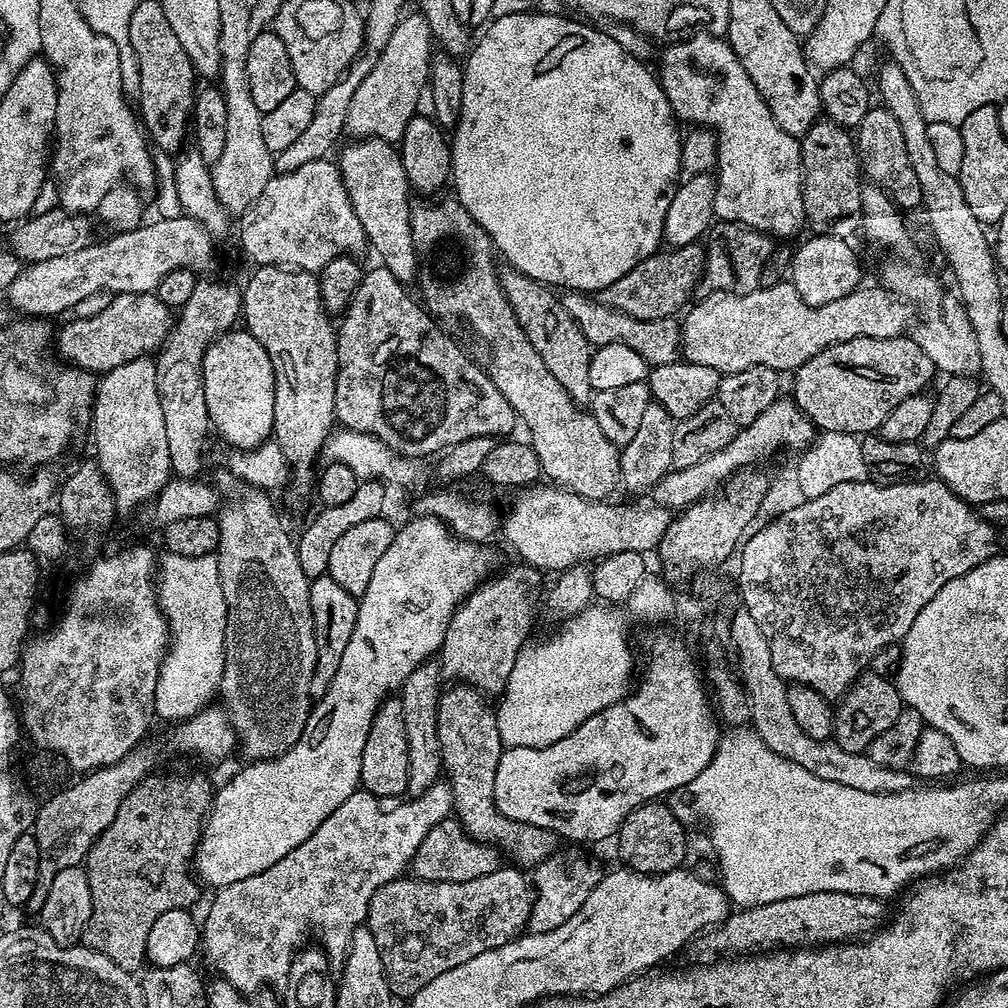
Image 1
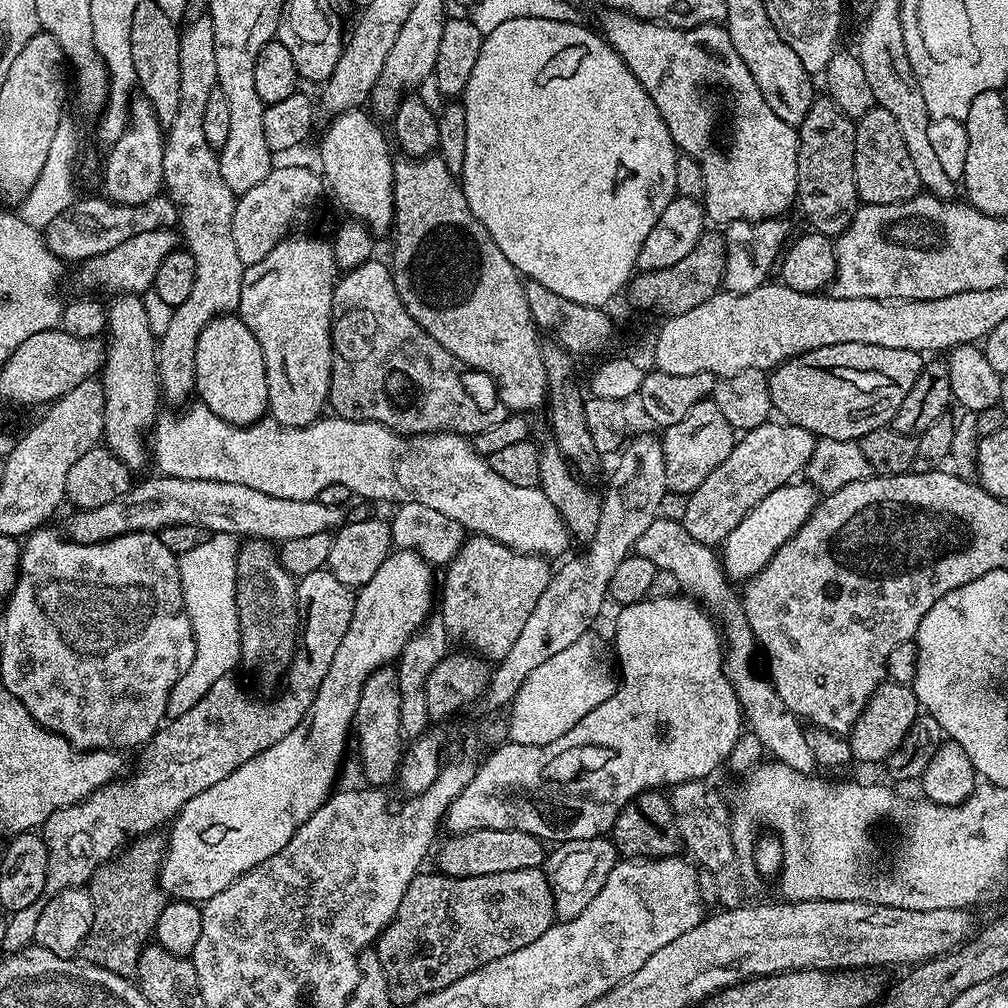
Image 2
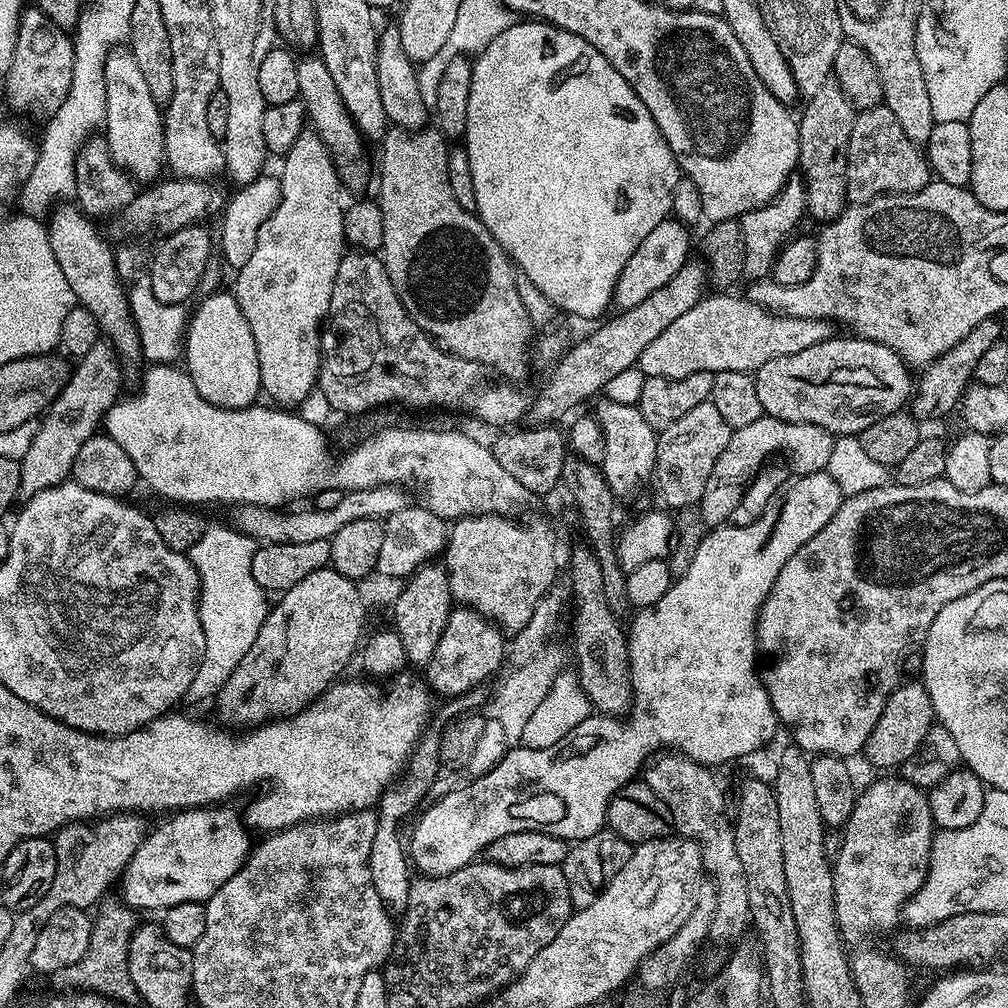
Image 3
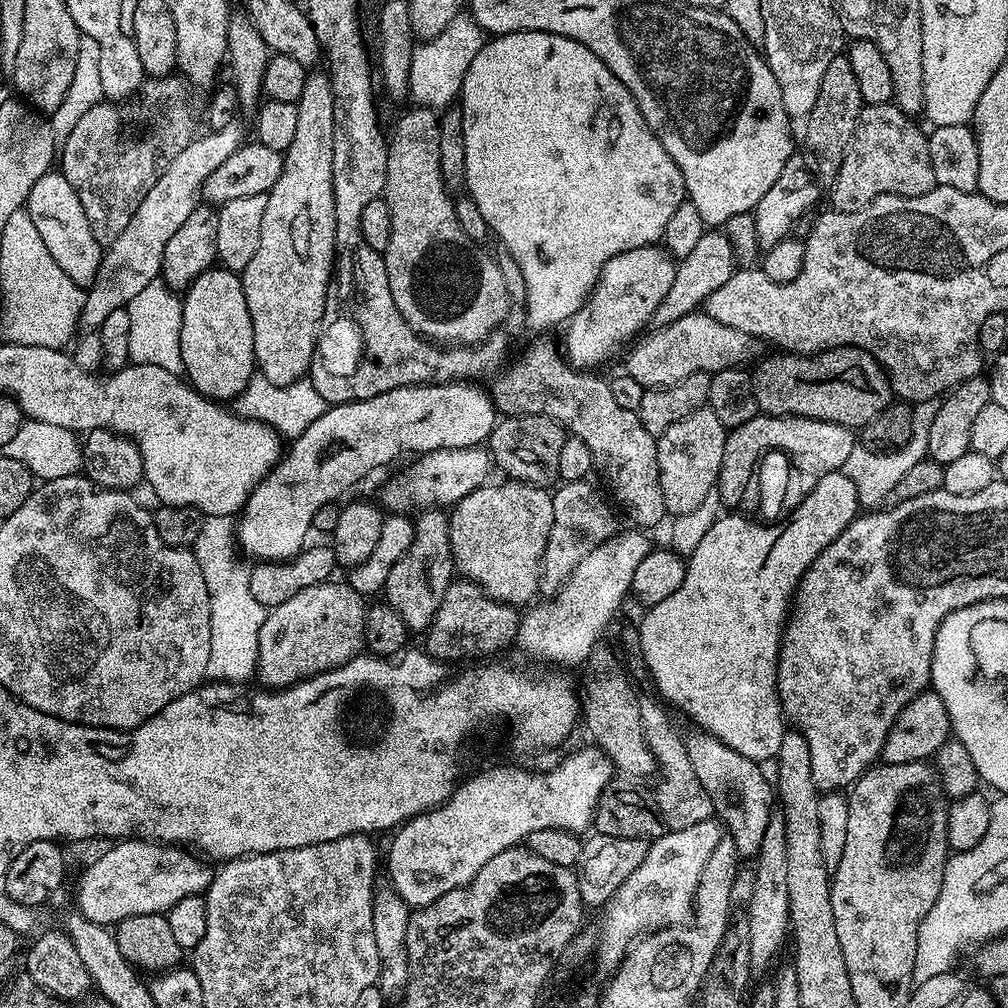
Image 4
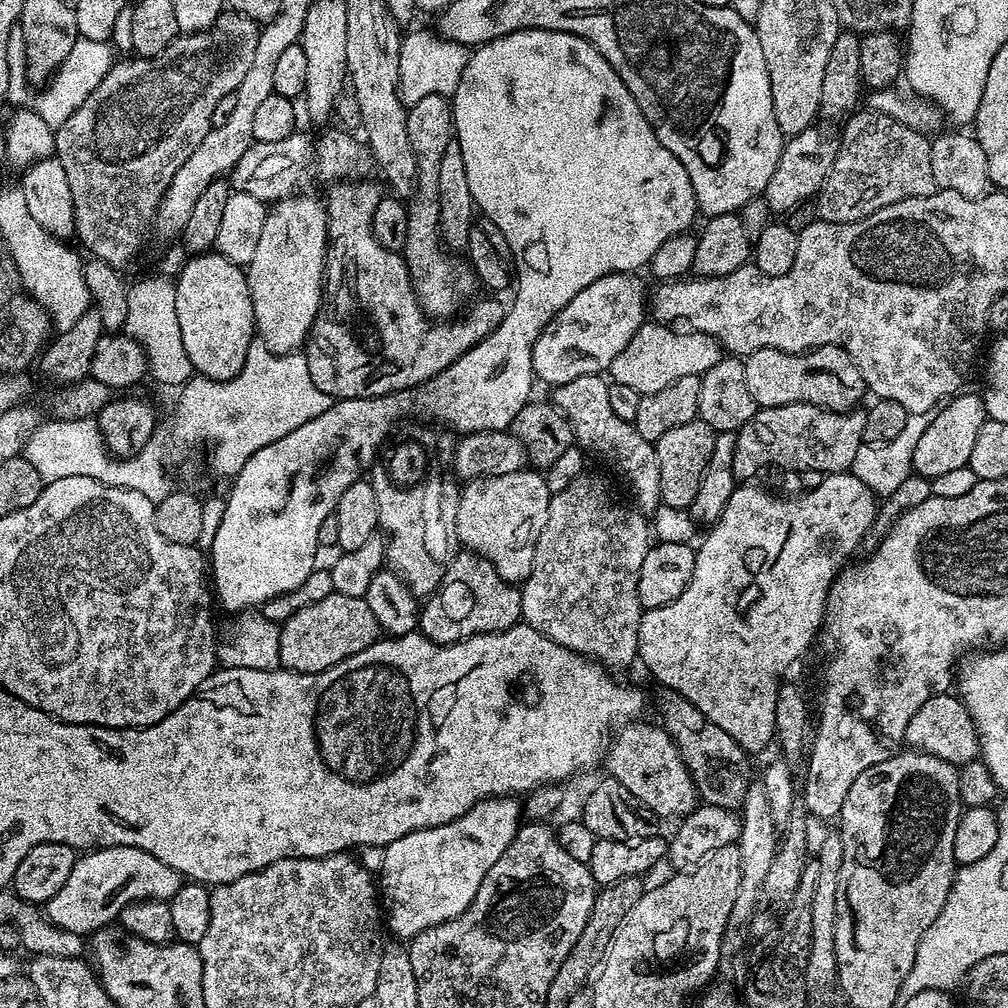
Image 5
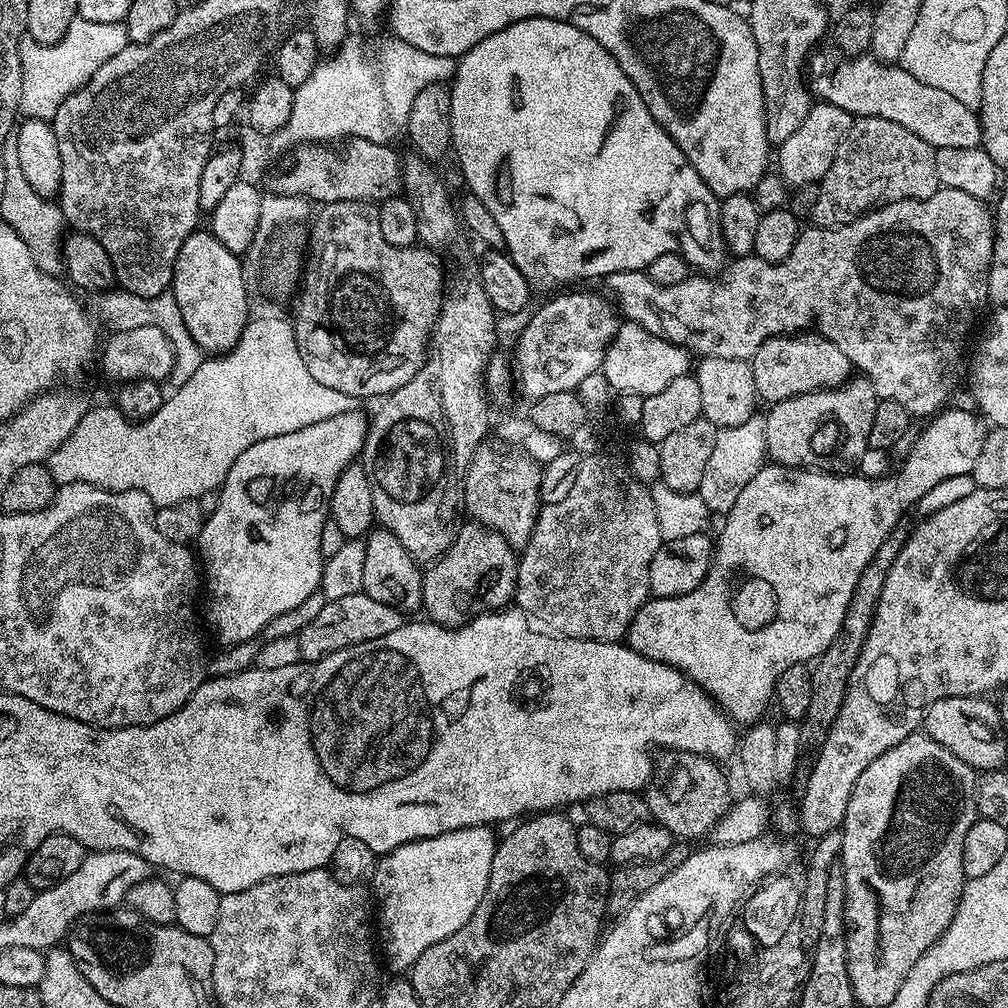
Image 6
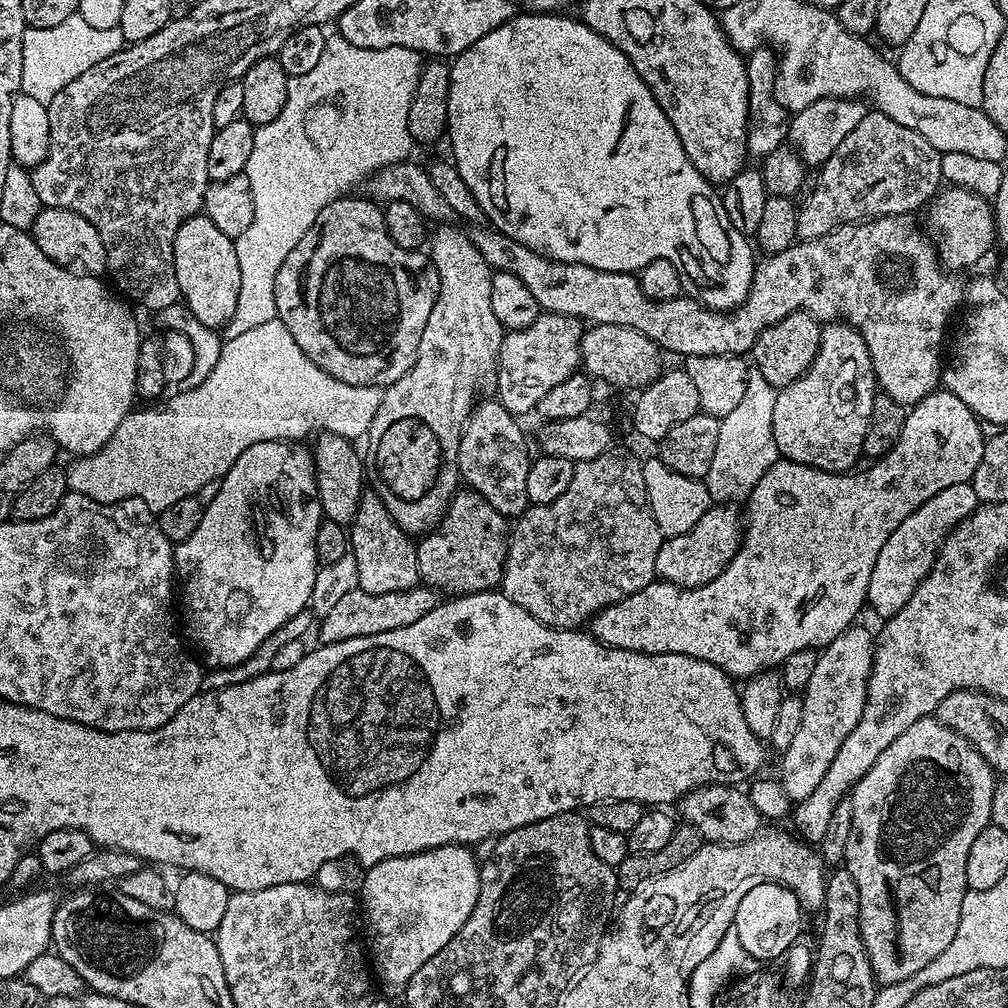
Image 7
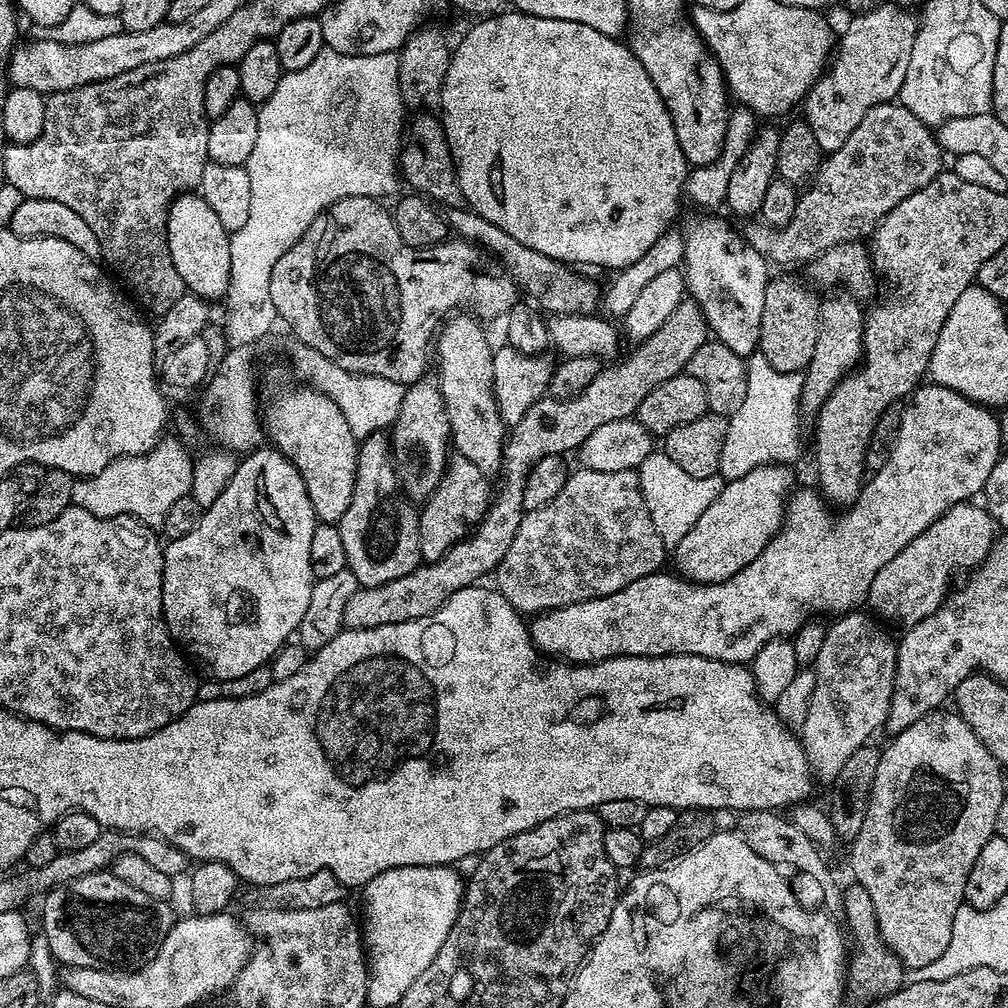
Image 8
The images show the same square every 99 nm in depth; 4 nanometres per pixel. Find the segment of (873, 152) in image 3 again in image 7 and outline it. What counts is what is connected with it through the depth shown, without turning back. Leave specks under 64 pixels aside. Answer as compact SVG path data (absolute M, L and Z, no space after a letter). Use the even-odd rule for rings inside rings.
M865 111L862 122L842 138L842 146L830 154L826 163L819 165L820 177L796 213L797 237L813 240L844 224L878 216L916 214L941 191L941 155L922 134L894 122L885 112Z

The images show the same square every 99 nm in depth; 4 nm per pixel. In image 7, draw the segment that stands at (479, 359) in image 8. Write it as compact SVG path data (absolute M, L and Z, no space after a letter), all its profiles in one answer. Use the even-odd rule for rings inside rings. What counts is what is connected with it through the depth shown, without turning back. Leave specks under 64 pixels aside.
M481 399L473 407L468 423L464 426L464 433L460 436L458 450L460 478L471 491L482 494L482 498L486 498L486 502L490 502L490 506L494 506L494 510L498 510L505 518L519 518L530 507L526 494L526 474L530 470L533 457L528 456L528 444L524 441L523 430L520 429L521 421L505 410L499 399L491 399Z

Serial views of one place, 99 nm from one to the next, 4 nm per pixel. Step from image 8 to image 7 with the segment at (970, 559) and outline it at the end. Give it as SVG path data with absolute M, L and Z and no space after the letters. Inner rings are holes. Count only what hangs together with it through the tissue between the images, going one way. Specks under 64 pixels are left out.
M970 482L955 483L933 498L928 498L890 534L879 551L878 562L875 563L868 587L867 601L880 617L893 616L910 600L914 590L931 570L945 537L966 517L972 515L979 505L980 501Z

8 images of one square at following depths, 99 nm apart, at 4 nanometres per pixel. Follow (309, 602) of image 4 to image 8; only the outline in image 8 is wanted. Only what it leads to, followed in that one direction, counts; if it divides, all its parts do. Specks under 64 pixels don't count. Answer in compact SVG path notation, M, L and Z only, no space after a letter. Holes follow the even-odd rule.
M686 298L674 309L674 314L670 314L670 318L666 318L654 334L650 334L650 338L639 341L633 347L636 349L621 364L613 368L601 367L586 390L565 400L541 398L534 402L530 410L522 414L522 422L511 425L507 433L502 465L504 481L500 489L495 489L492 502L480 523L442 558L421 563L410 574L394 578L394 582L369 588L357 587L350 602L346 602L344 628L377 628L426 618L440 609L451 596L458 594L458 590L471 588L483 581L480 579L487 572L488 575L495 573L502 558L506 558L506 550L510 550L510 542L514 542L514 534L518 534L518 526L526 511L522 490L528 471L542 458L564 456L571 448L572 451L579 449L580 443L598 430L598 426L635 417L638 406L642 406L642 398L646 398L654 386L662 386L666 378L681 375L687 369L690 358L694 358L694 350L698 350L698 346L709 338L703 310L695 300Z

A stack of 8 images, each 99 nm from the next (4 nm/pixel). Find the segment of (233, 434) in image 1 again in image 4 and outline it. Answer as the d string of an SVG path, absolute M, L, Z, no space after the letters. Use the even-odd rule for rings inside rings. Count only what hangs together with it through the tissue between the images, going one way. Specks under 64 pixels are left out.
M223 266L208 268L183 293L181 356L183 375L209 400L239 398L257 371L254 326L246 306L243 279Z

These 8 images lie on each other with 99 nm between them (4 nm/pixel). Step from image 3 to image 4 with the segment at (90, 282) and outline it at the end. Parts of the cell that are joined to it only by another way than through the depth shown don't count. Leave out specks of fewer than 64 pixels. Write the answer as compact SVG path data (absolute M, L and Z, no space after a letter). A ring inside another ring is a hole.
M49 170L34 182L28 195L26 210L33 220L39 236L46 242L46 249L54 257L54 262L70 274L75 284L87 286L92 283L94 274L98 274L98 266L102 255L102 245L94 238L94 230L90 230L90 222L86 222L86 210L82 210L82 202L78 202L78 194L74 194L74 186L66 182L64 173Z

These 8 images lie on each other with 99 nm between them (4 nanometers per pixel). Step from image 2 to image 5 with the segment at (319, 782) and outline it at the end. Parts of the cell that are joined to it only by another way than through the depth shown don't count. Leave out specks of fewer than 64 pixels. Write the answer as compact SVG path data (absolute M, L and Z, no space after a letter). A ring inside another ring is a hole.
M130 846L117 848L98 848L88 850L77 859L74 870L70 870L70 878L54 898L50 898L46 905L46 915L51 924L57 924L62 930L70 930L74 934L87 937L100 928L107 928L119 917L120 911L139 900L169 901L174 894L178 894L182 883L180 873L170 866L158 862L154 854L146 854L146 850L138 850Z

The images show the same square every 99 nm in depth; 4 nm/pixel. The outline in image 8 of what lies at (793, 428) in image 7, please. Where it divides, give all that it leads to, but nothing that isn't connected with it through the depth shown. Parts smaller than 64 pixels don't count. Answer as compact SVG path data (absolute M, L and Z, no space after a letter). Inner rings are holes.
M847 290L837 291L829 300L820 300L820 325L818 326L818 346L814 346L814 358L810 358L804 369L804 385L801 390L800 407L805 413L819 412L834 386L861 363L864 354L865 309L855 295Z

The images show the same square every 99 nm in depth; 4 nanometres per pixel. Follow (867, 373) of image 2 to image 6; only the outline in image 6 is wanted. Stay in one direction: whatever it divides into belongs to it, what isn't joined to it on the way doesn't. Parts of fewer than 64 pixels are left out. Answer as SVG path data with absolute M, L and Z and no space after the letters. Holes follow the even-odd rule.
M800 330L786 336L772 336L766 342L762 342L762 346L758 346L750 363L754 370L756 395L761 401L768 400L769 405L798 394L815 392L817 388L837 388L850 376L850 365L842 350L838 350L834 342L830 342L815 330Z

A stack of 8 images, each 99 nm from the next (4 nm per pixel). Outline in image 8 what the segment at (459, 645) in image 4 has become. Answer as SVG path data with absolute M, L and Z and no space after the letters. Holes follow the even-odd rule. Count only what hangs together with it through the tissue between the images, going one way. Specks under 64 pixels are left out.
M456 454L449 459L444 477L419 509L418 546L421 561L431 562L442 558L480 523L494 495L493 489L488 489L488 480L485 472L474 466L470 458Z

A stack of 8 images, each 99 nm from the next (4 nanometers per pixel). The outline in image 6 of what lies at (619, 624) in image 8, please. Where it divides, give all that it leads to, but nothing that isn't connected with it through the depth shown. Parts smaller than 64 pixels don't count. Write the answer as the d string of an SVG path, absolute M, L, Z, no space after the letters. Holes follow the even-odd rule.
M948 406L935 413L925 424L928 425L917 434L916 441L913 442L912 449L908 452L908 457L900 464L900 469L893 476L880 476L877 480L867 480L864 476L848 476L852 474L833 474L811 468L788 468L785 464L765 463L743 487L742 492L734 501L733 508L723 517L724 525L720 528L720 537L718 535L715 537L712 565L706 578L697 588L690 590L690 594L649 598L641 605L628 621L626 633L628 647L646 658L669 664L680 672L685 672L694 683L702 685L708 691L709 696L728 713L733 721L757 721L761 717L759 714L767 700L773 699L776 683L782 670L786 670L786 666L815 661L836 641L837 636L840 635L842 622L846 618L846 610L852 601L854 586L858 586L858 578L862 570L866 570L878 546L894 532L892 530L903 516L904 511L908 507L911 509L916 506L922 496L932 490L938 482L943 482L946 478L966 475L974 470L974 462L978 462L978 453L982 450L982 442L986 435L985 425L975 411L967 412L955 406Z

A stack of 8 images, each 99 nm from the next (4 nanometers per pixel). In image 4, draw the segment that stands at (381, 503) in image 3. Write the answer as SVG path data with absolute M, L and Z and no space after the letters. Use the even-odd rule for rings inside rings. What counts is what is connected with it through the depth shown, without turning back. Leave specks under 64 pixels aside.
M477 446L474 448L439 448L433 452L425 452L406 472L394 477L386 483L382 490L382 500L392 512L408 512L414 506L424 508L450 508L453 507L466 494L481 488L489 481L490 470L493 471L494 461L492 453L487 447Z

